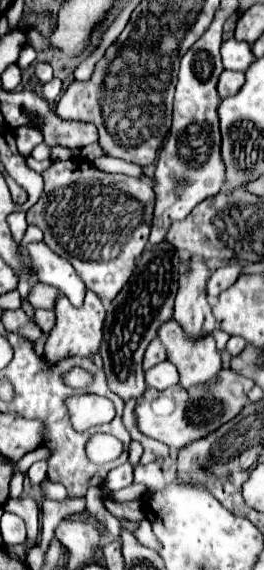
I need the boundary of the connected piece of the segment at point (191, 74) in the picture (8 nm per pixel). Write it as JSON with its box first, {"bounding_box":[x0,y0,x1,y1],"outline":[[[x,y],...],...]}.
{"bounding_box":[149,17,225,245],"outline":[[[215,17],[203,37],[181,59],[173,125],[159,153],[155,169],[153,191],[157,195],[157,203],[149,235],[149,243],[153,245],[165,239],[165,233],[173,221],[185,219],[197,207],[197,203],[217,195],[225,185],[225,165],[221,163],[221,133],[217,115],[217,107],[221,103],[221,97],[217,95],[217,79],[223,71],[219,55],[221,33],[221,17]]]}

